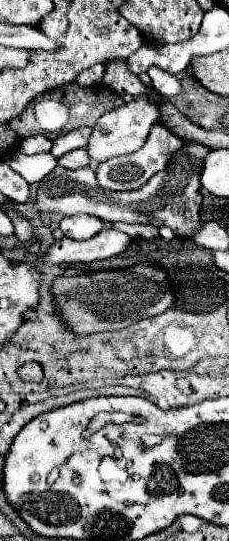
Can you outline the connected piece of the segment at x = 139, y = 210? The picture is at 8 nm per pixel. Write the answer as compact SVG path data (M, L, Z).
M189 142L181 152L175 152L163 172L157 172L143 188L133 192L111 192L103 190L93 170L79 168L67 170L57 164L53 172L49 172L37 188L35 204L17 204L25 218L33 218L43 212L57 212L63 216L71 214L91 214L101 218L103 222L127 222L127 224L153 224L153 226L169 226L179 236L191 236L191 228L199 224L199 206L201 206L201 166L205 156L213 148L201 142Z

